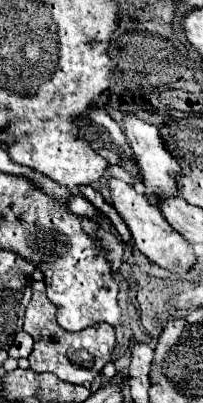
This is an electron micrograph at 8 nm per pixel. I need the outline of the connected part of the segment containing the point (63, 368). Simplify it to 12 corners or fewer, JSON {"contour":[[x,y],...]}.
{"contour":[[34,289],[24,331],[30,369],[74,385],[94,381],[116,340],[107,323],[78,333]]}

